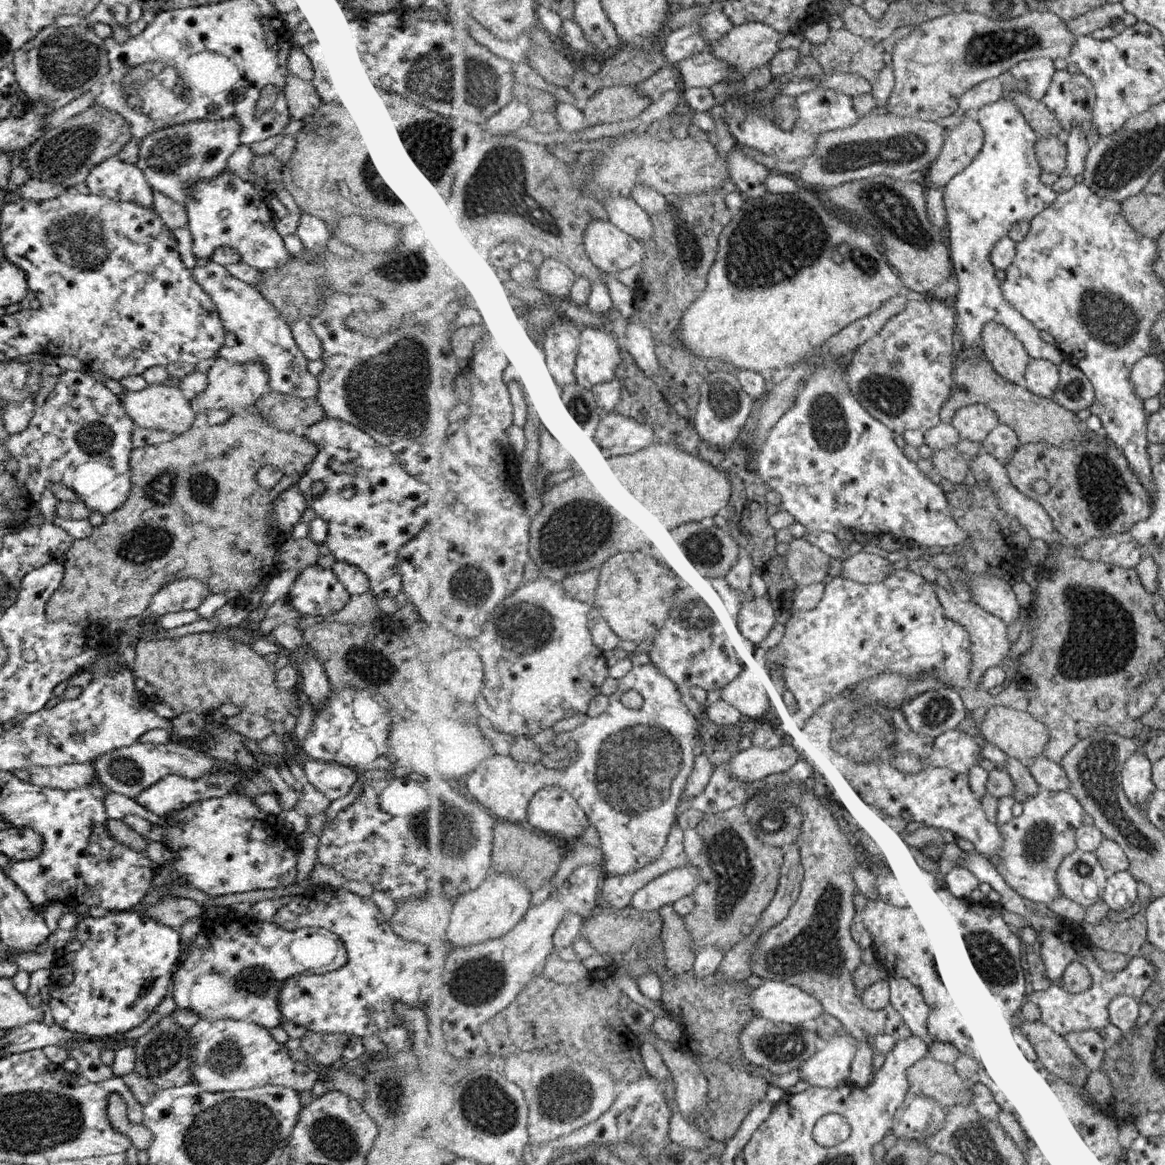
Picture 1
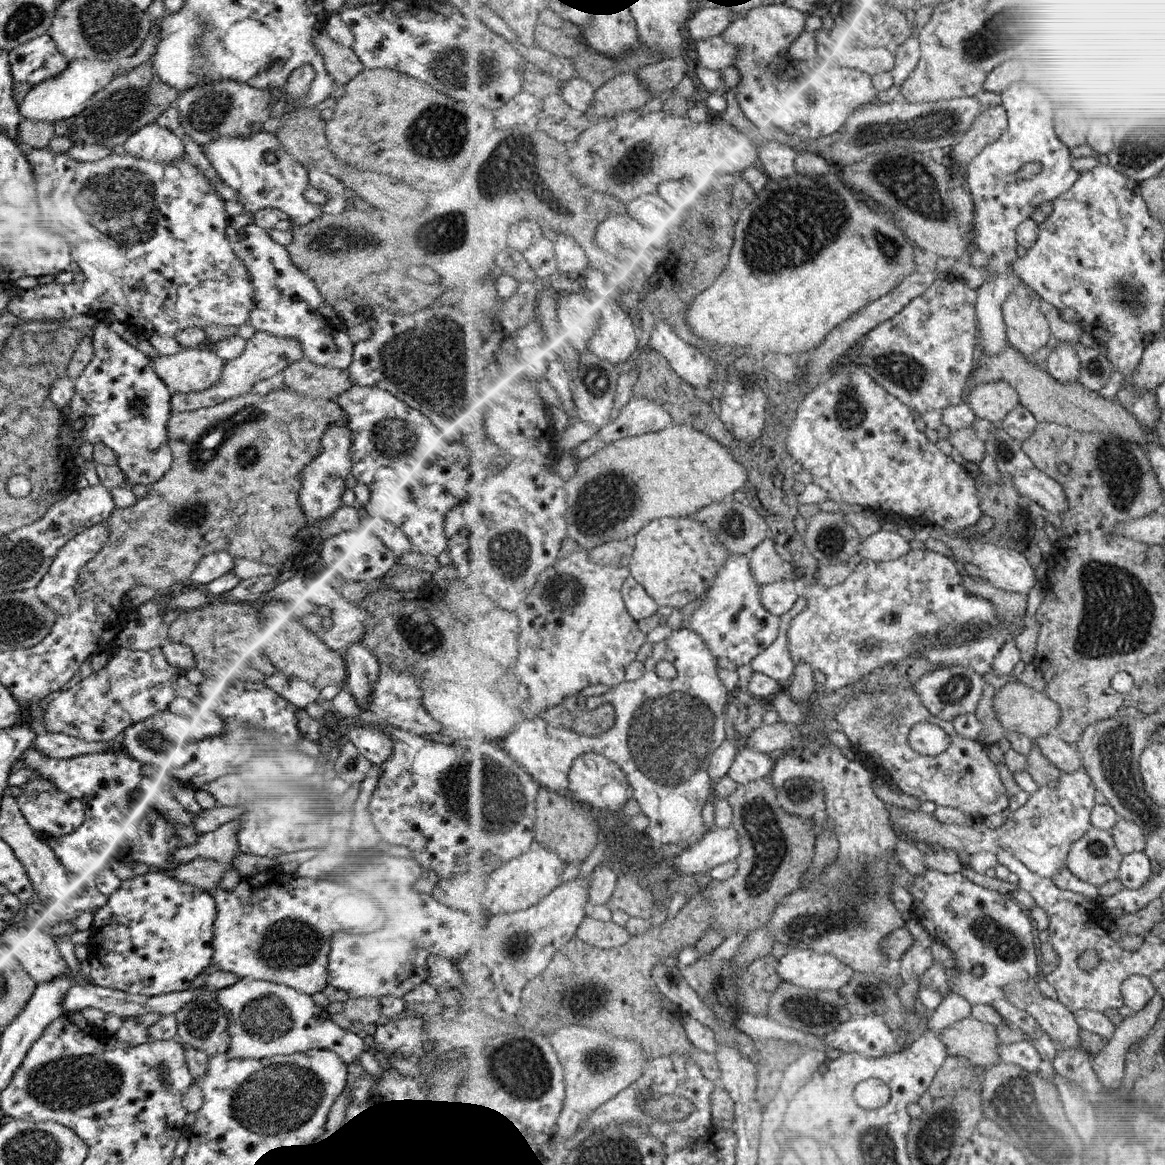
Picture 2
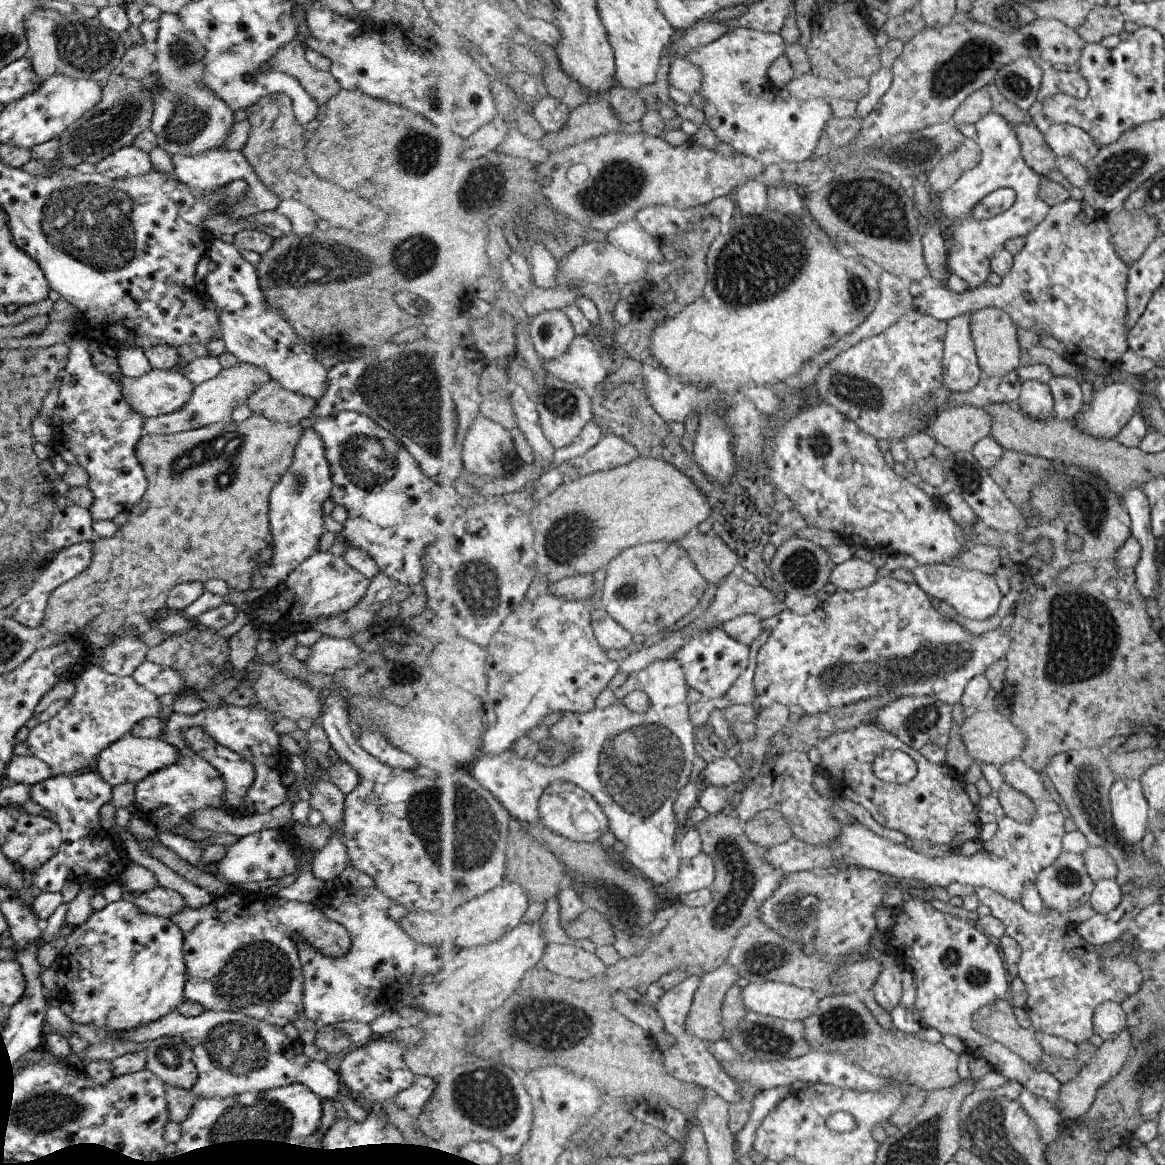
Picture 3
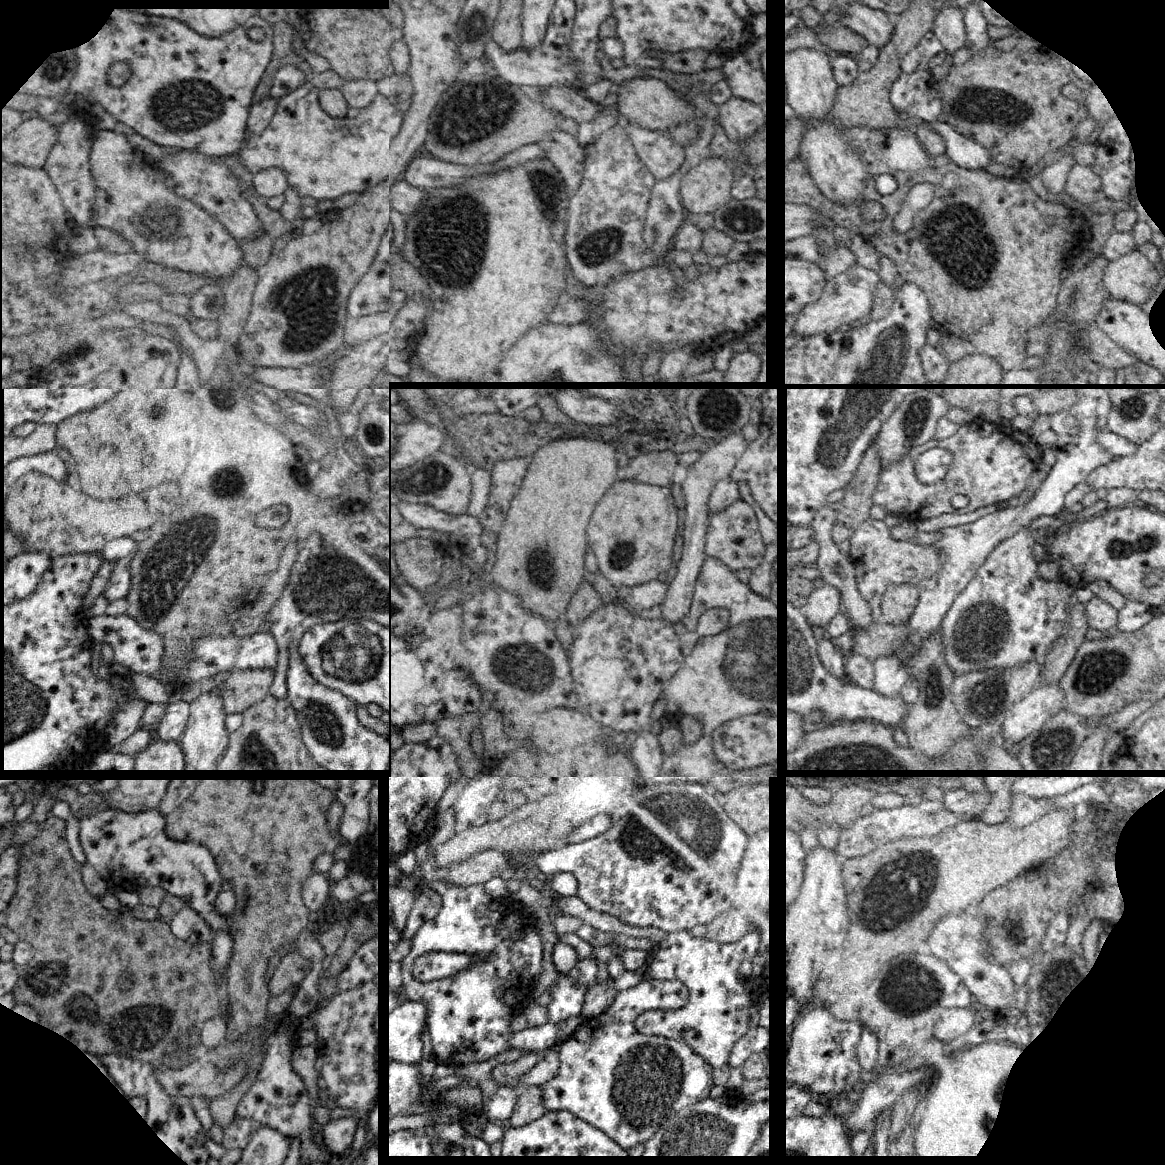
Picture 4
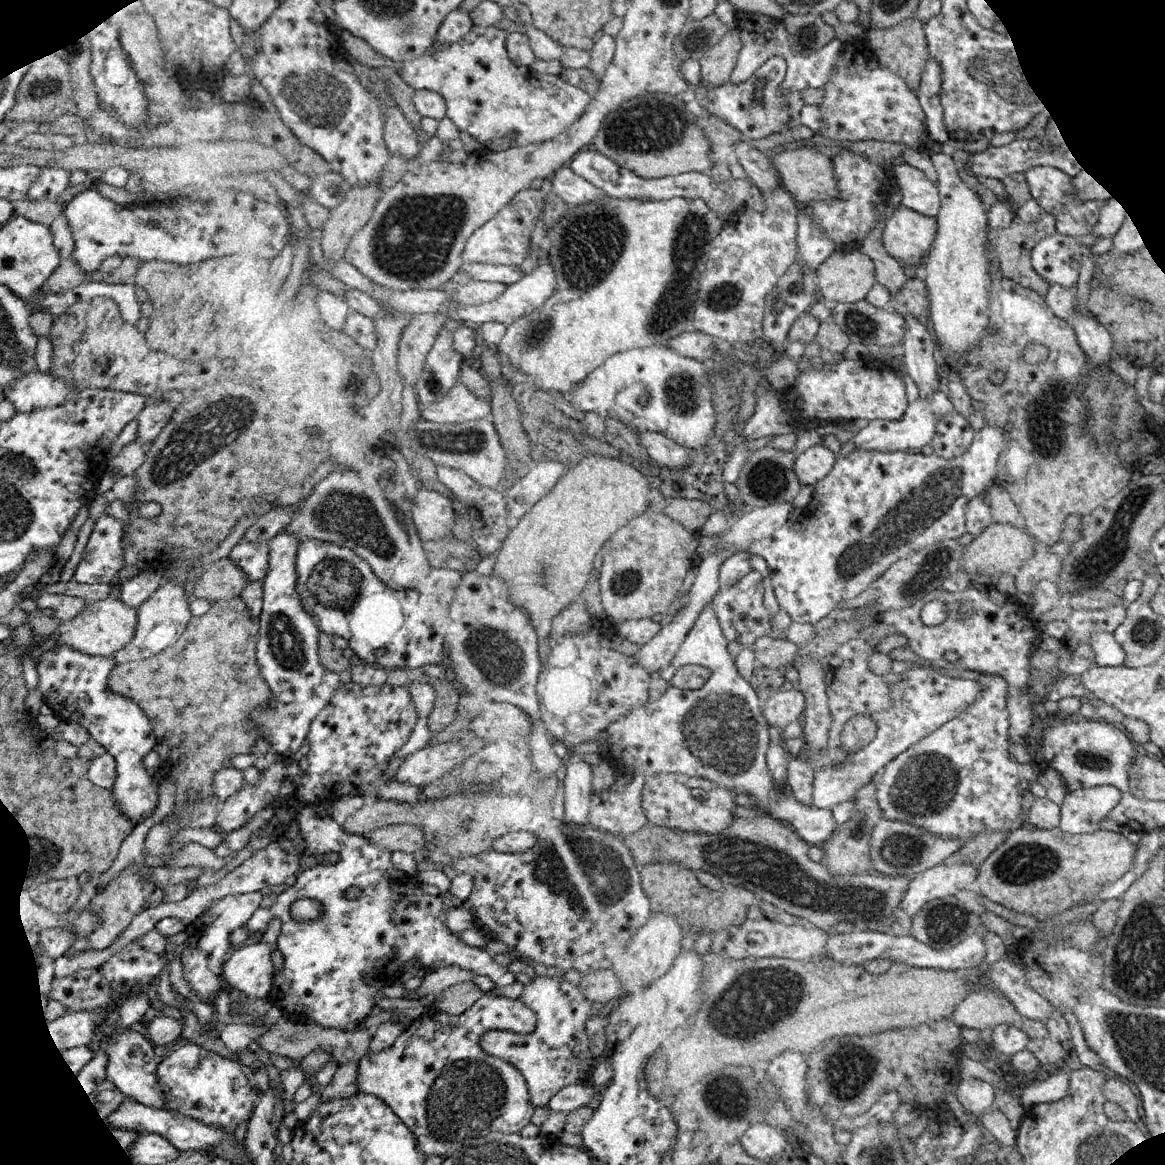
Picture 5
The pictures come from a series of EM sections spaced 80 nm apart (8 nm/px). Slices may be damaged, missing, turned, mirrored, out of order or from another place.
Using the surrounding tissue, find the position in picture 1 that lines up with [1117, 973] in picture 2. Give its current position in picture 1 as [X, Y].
[1103, 991]

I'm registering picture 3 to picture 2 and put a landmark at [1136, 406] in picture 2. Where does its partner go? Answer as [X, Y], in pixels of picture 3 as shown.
[1106, 434]

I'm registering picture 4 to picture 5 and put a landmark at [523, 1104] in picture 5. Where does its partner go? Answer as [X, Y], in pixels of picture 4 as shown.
[699, 1070]

